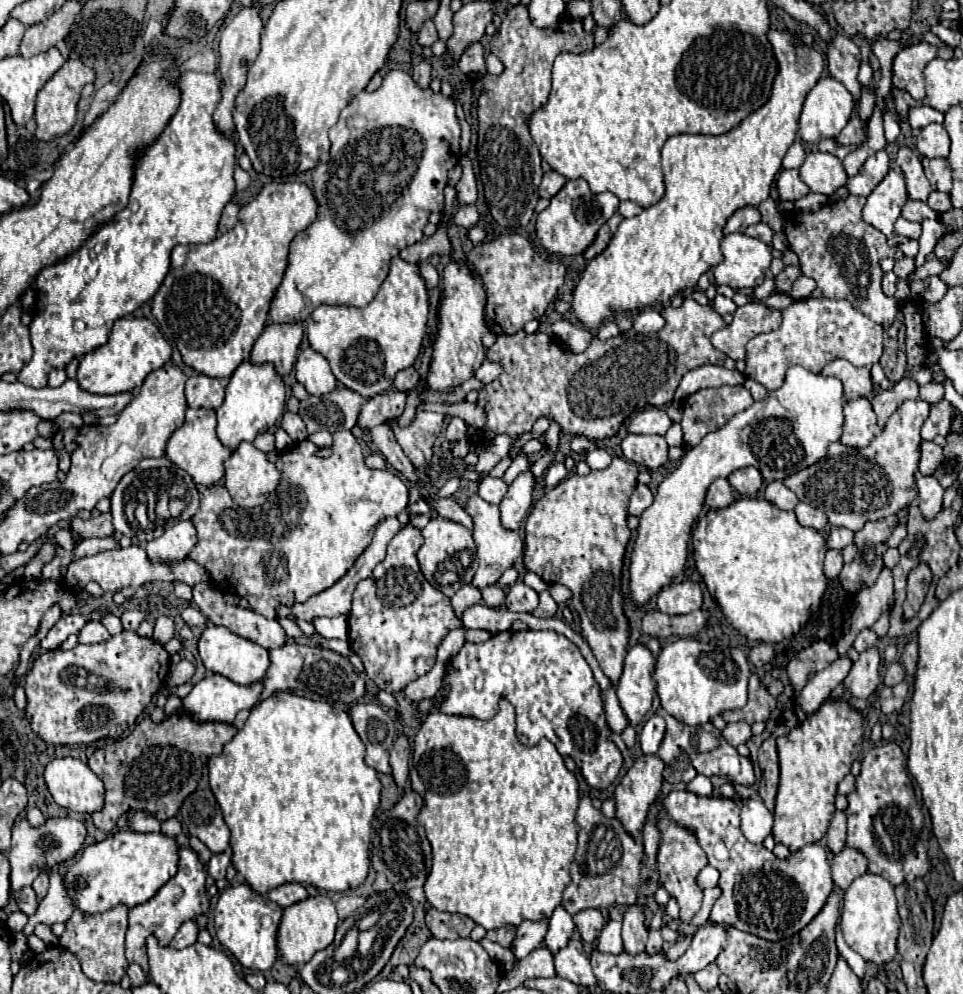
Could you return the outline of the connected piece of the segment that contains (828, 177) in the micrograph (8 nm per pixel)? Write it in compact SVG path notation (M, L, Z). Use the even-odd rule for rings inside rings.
M808 152L800 168L800 178L812 192L832 196L840 186L846 184L846 172L842 160L824 152Z

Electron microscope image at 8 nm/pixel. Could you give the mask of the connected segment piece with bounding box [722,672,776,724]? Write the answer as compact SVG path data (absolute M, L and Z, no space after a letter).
M752 672L750 674L750 684L748 684L748 702L746 702L746 706L736 708L736 710L728 710L728 712L722 714L722 718L726 722L736 722L736 720L744 720L748 724L764 722L774 708L776 708L774 696L770 696L768 690L760 684L758 674Z

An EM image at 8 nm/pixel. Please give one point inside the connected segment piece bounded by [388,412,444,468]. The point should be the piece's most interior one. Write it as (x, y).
(416, 439)

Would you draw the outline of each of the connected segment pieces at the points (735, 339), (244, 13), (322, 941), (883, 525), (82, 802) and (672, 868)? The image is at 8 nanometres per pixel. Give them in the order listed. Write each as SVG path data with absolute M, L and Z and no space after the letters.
M746 304L734 312L732 324L718 330L712 336L712 344L716 350L724 352L732 360L744 360L746 344L764 332L778 328L782 322L778 310L770 310L762 304Z
M250 2L222 30L220 62L218 62L218 74L220 74L220 80L222 80L222 90L220 90L222 98L220 98L220 104L216 106L216 112L214 112L214 126L216 126L216 132L222 134L222 136L232 136L234 134L234 122L232 122L232 114L230 112L232 112L236 94L242 90L242 84L246 82L246 66L242 64L242 60L248 60L248 64L250 64L250 60L254 60L254 56L258 56L262 28L264 28L264 22L260 18L260 8L256 8Z
M326 894L308 896L306 900L300 900L288 908L284 908L284 916L282 916L282 922L278 928L280 958L286 964L294 964L294 966L306 964L318 950L324 950L326 946L332 944L338 922L340 922L340 918L336 912L336 904Z
M890 516L866 522L866 526L854 534L854 546L858 548L858 554L850 564L844 564L840 572L840 582L850 594L876 582L880 570L884 568L882 556L888 550L886 540L894 526L896 516Z
M54 758L44 770L46 786L58 806L74 812L96 812L104 804L102 780L76 758Z
M662 808L658 812L658 818L656 818L656 826L660 830L660 846L658 846L658 856L656 856L656 862L658 862L658 876L660 876L660 884L668 890L668 894L672 898L676 898L678 906L680 906L680 920L684 924L688 924L692 920L692 916L700 910L702 906L702 888L698 886L696 882L696 876L698 872L708 864L706 860L706 852L702 852L700 844L698 844L698 838L696 834L690 830L690 828L684 828L680 824L676 824L668 810Z

